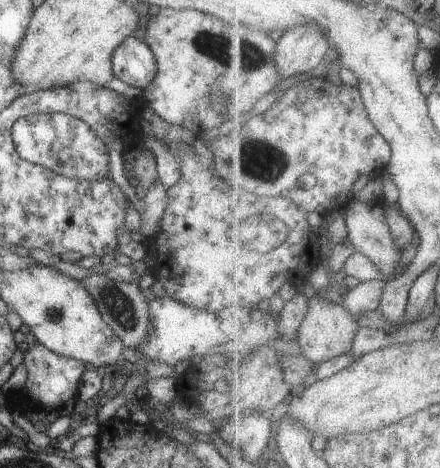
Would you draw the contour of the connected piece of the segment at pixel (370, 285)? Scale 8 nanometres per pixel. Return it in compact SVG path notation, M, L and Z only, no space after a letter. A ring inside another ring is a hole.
M372 280L350 288L346 307L356 316L363 316L372 310L380 310L386 292L386 280Z

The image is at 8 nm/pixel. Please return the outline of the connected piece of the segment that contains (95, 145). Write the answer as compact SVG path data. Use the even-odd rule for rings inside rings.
M46 113L20 117L11 128L16 152L20 158L40 164L68 178L102 180L108 178L110 157L106 144L98 138L95 127L90 127L73 116L64 113Z

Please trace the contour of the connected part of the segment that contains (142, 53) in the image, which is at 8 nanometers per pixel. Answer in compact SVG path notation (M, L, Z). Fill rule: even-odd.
M134 36L116 47L111 63L116 78L141 90L156 76L156 57L144 41Z

